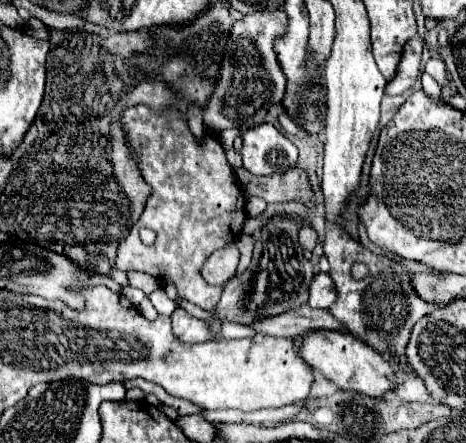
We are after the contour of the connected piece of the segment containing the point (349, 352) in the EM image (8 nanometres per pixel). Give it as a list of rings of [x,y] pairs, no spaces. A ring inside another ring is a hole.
[[[312,330],[310,334],[302,334],[296,338],[298,342],[298,354],[302,360],[322,372],[324,378],[334,382],[342,390],[356,390],[370,398],[380,398],[384,392],[392,390],[396,386],[396,374],[378,352],[374,352],[370,346],[366,346],[362,340],[354,338],[348,332],[340,330]]]

